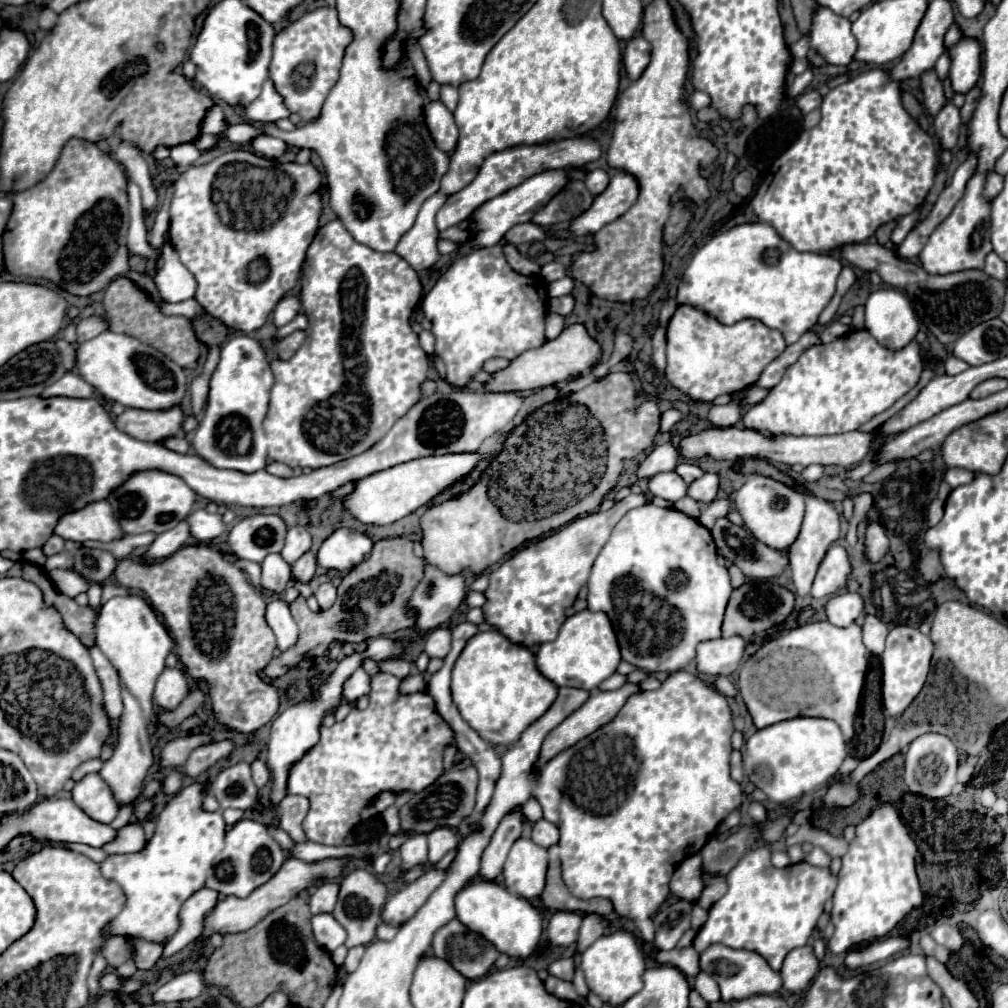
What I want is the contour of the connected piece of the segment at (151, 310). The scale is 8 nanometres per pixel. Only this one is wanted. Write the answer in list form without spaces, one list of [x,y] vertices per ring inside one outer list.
[[[126,277],[114,279],[104,291],[102,305],[104,305],[106,317],[108,317],[110,331],[138,337],[140,341],[152,345],[154,349],[160,349],[160,353],[164,353],[168,359],[176,361],[184,369],[194,369],[198,365],[200,341],[190,325],[190,319],[162,315],[158,305],[144,291],[140,291],[130,279],[126,279]]]

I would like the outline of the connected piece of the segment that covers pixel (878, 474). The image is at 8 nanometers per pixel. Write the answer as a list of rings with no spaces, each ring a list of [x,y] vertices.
[[[888,463],[888,465],[878,465],[872,473],[868,473],[862,481],[864,483],[878,483],[878,481],[884,481],[888,475],[892,475],[896,469],[896,463]]]

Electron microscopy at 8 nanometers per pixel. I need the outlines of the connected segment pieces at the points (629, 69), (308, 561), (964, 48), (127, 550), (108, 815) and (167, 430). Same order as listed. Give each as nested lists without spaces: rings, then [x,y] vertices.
[[[640,35],[632,37],[626,43],[626,49],[624,49],[622,57],[624,57],[624,67],[626,67],[626,73],[628,73],[628,79],[636,81],[650,63],[650,45],[648,45],[648,41]]]
[[[306,553],[304,557],[300,557],[300,561],[296,561],[292,565],[292,575],[294,575],[294,581],[300,581],[300,583],[310,583],[312,577],[316,573],[316,557],[312,553]]]
[[[962,37],[946,49],[950,55],[950,81],[956,93],[968,93],[980,79],[980,53],[978,39]]]
[[[156,533],[128,535],[128,537],[122,537],[120,541],[112,541],[112,543],[108,543],[106,549],[108,549],[108,551],[114,551],[114,557],[116,557],[116,559],[124,559],[124,557],[128,557],[136,547],[140,547],[140,545],[148,547],[154,539],[156,539]]]
[[[98,773],[86,775],[82,781],[78,781],[72,789],[72,799],[88,817],[98,823],[112,823],[120,811],[112,791]]]
[[[126,409],[116,419],[116,427],[124,433],[128,433],[134,439],[158,443],[162,439],[174,437],[180,431],[182,425],[182,409],[170,409],[168,413],[152,413],[152,411],[140,411],[142,417],[134,419],[134,411],[138,409]]]

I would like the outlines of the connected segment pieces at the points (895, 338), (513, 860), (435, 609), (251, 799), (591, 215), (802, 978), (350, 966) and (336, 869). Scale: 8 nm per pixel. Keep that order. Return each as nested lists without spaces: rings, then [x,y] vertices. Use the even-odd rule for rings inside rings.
[[[898,289],[874,291],[866,301],[866,331],[892,351],[914,341],[918,321],[908,297]]]
[[[516,839],[504,863],[504,887],[524,899],[538,897],[544,889],[548,853],[530,839]]]
[[[426,563],[426,575],[412,593],[410,607],[418,611],[418,633],[426,633],[440,623],[446,623],[452,611],[464,599],[464,575],[444,575],[440,569]]]
[[[238,761],[232,767],[218,773],[218,777],[212,781],[210,791],[220,803],[220,809],[250,809],[256,803],[258,789],[252,781],[250,763]]]
[[[618,171],[612,177],[608,189],[594,199],[592,209],[588,209],[588,213],[582,213],[576,221],[572,221],[572,227],[570,227],[572,233],[574,235],[596,233],[606,223],[624,215],[638,199],[638,187],[640,185],[634,175],[626,171]]]
[[[810,945],[792,949],[782,965],[782,981],[784,989],[790,993],[802,993],[810,987],[814,975],[820,971],[820,963]]]
[[[362,945],[352,947],[352,949],[348,951],[346,963],[344,963],[344,967],[346,967],[346,971],[348,971],[348,973],[352,973],[352,971],[356,969],[356,965],[358,965],[358,963],[360,963],[360,959],[362,959],[362,953],[364,953],[364,947],[362,947]]]
[[[288,859],[280,873],[276,873],[276,877],[272,877],[272,881],[264,883],[260,889],[254,889],[248,897],[238,899],[238,897],[226,897],[222,901],[218,901],[214,905],[214,909],[204,917],[204,929],[202,929],[202,939],[220,933],[220,935],[228,935],[228,933],[240,933],[240,931],[248,931],[252,929],[258,921],[262,921],[268,913],[272,913],[274,909],[282,907],[284,903],[288,903],[288,899],[296,897],[302,889],[306,889],[312,881],[316,879],[324,879],[324,877],[338,877],[346,867],[344,859],[324,859],[318,863],[306,863],[300,859]]]

